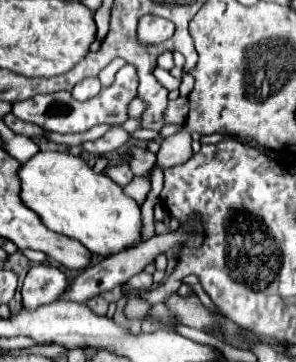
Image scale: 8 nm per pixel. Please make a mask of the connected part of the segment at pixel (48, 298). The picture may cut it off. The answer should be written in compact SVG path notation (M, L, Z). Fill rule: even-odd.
M33 265L23 281L23 307L37 309L41 305L49 305L65 293L69 287L65 273L55 265Z

